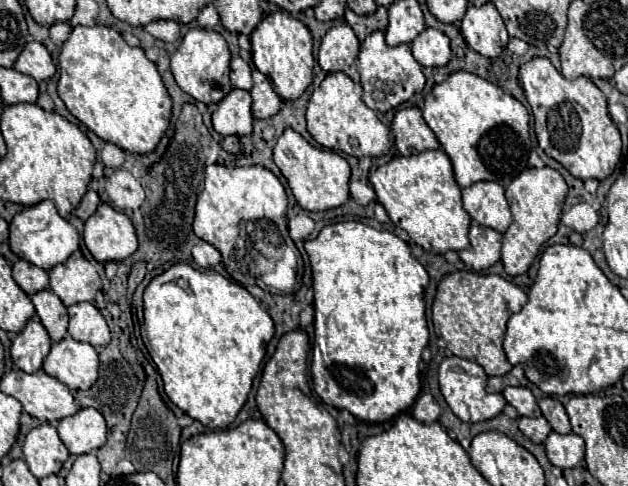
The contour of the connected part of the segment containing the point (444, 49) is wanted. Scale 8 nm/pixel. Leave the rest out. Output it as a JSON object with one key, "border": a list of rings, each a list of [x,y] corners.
{"border":[[[425,29],[419,33],[411,43],[411,51],[423,67],[443,67],[451,59],[449,37],[437,29]]]}

